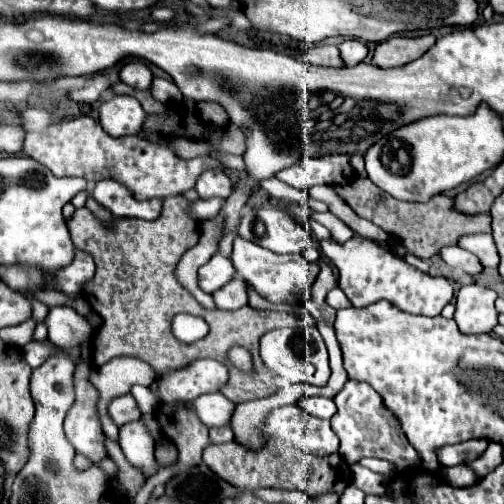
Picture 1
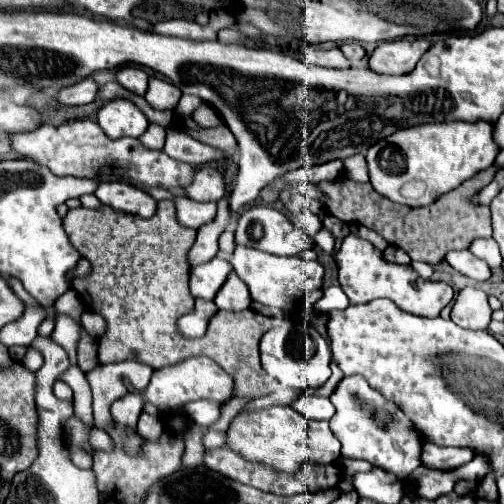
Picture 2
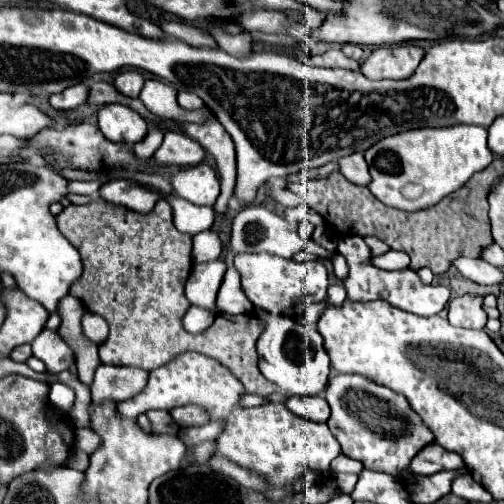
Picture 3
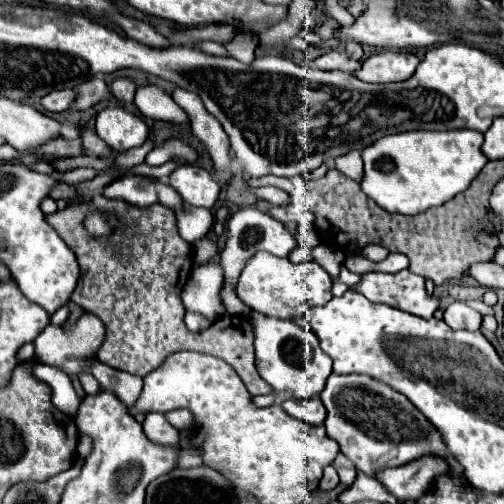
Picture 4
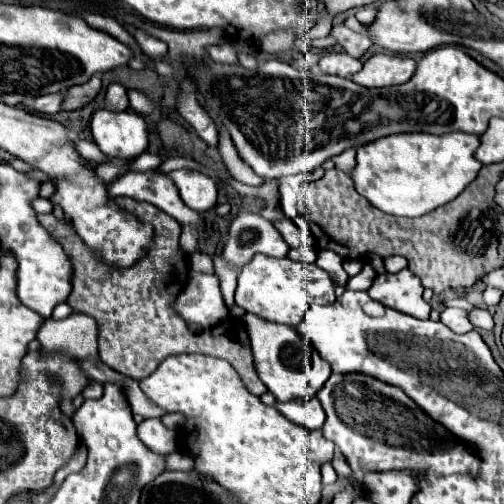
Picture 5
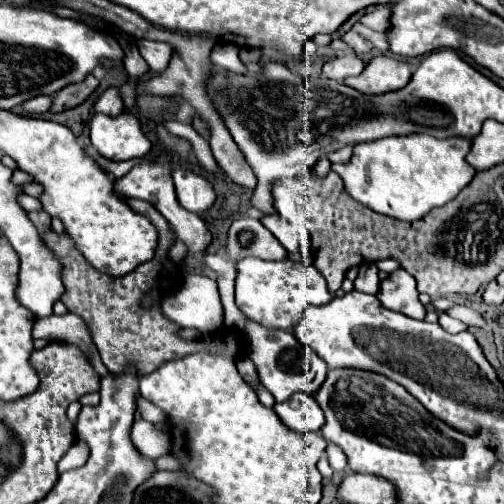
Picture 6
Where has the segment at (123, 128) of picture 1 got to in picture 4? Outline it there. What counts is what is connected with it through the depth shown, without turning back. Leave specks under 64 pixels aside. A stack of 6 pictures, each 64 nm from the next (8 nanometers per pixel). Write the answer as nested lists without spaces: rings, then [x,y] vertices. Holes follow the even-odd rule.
[[[104,108],[96,116],[96,134],[112,152],[126,152],[148,140],[148,126],[140,116],[124,108]]]

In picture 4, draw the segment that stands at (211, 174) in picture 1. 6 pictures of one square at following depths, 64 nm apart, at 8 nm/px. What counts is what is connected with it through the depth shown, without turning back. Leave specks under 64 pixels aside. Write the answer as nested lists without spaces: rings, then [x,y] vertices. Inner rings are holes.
[[[182,164],[170,174],[170,186],[176,188],[176,192],[182,196],[182,200],[190,206],[202,206],[202,208],[214,208],[218,200],[220,186],[210,174],[192,164]]]

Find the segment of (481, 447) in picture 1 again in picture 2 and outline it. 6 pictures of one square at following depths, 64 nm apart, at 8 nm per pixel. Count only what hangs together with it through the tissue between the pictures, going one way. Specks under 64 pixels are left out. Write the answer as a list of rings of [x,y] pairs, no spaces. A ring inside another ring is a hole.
[[[424,444],[420,462],[424,468],[432,470],[452,470],[474,458],[470,448],[444,448],[436,444]]]

